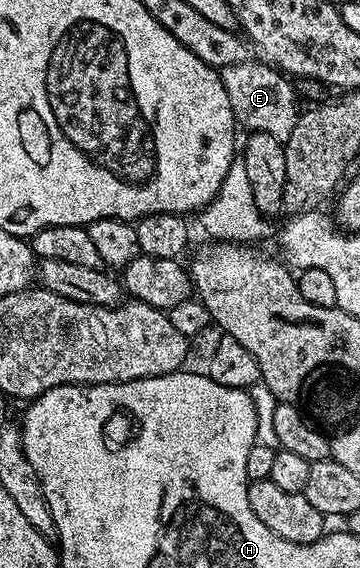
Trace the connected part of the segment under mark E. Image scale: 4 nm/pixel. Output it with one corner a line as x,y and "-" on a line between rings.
243,59
221,66
220,72
224,91
228,91
228,103
232,103
235,122
250,133
267,133
285,143
288,135
292,135
292,127
296,127
300,112
300,97
291,78
257,59

